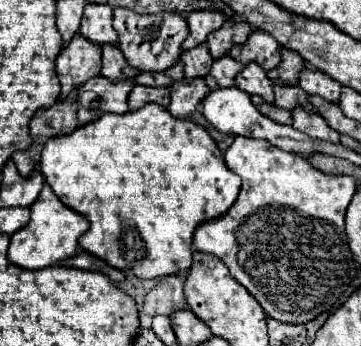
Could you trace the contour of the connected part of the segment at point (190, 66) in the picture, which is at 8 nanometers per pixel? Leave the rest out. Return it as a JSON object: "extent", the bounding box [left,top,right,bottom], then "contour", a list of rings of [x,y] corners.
{"extent":[181,43,211,79],"contour":[[[201,43],[189,51],[181,53],[181,63],[185,65],[185,79],[195,79],[195,77],[205,77],[207,71],[211,69],[211,53],[207,51],[207,43]]]}

